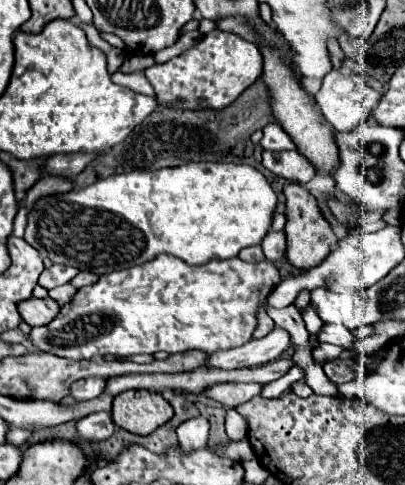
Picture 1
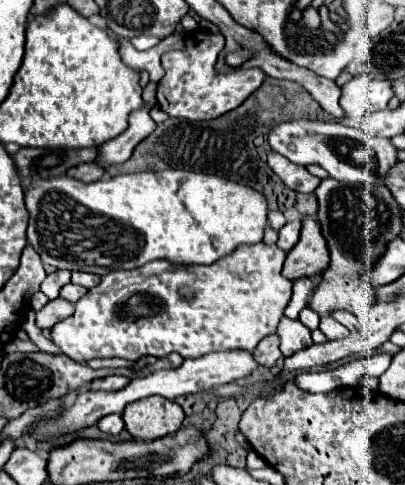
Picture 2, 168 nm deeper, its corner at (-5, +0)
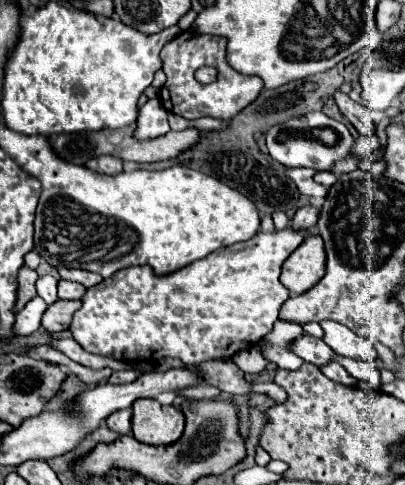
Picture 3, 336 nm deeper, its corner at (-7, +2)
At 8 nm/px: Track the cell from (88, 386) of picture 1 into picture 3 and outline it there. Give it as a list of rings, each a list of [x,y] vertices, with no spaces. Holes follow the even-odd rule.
[[[120,370],[120,372],[114,372],[110,376],[110,384],[128,384],[136,378],[138,378],[138,374],[134,370]]]

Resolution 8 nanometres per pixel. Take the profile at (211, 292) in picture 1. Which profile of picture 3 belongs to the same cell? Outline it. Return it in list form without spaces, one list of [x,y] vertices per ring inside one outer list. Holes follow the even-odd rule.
[[[290,228],[280,232],[258,232],[248,242],[238,242],[206,258],[192,262],[172,274],[158,276],[148,266],[130,266],[98,286],[92,286],[82,296],[82,308],[74,314],[70,324],[72,338],[90,354],[110,356],[122,362],[152,362],[162,358],[180,358],[188,366],[198,366],[208,360],[228,360],[236,352],[258,344],[278,318],[282,304],[290,292],[278,280],[282,262],[302,244],[308,232],[292,232]]]

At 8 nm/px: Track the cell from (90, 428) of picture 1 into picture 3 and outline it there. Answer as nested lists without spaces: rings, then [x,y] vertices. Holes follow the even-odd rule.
[[[118,410],[112,416],[108,416],[106,424],[110,430],[114,430],[118,434],[128,434],[130,432],[130,416],[132,416],[130,410]]]

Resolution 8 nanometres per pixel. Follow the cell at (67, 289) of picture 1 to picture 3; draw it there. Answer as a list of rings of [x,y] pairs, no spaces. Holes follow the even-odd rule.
[[[60,280],[58,282],[58,296],[66,298],[66,300],[80,300],[84,296],[86,288],[78,282],[70,282],[70,280]]]

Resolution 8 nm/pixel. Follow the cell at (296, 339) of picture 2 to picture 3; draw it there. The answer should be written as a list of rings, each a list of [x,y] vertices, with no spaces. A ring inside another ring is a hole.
[[[302,334],[296,340],[290,342],[290,350],[300,356],[304,362],[310,362],[314,366],[324,366],[328,364],[328,360],[334,358],[334,352],[324,344],[324,340]]]

